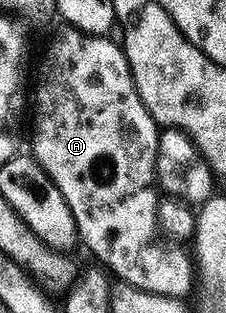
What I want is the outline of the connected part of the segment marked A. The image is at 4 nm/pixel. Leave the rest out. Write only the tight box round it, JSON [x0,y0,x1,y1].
[31,26,186,296]

